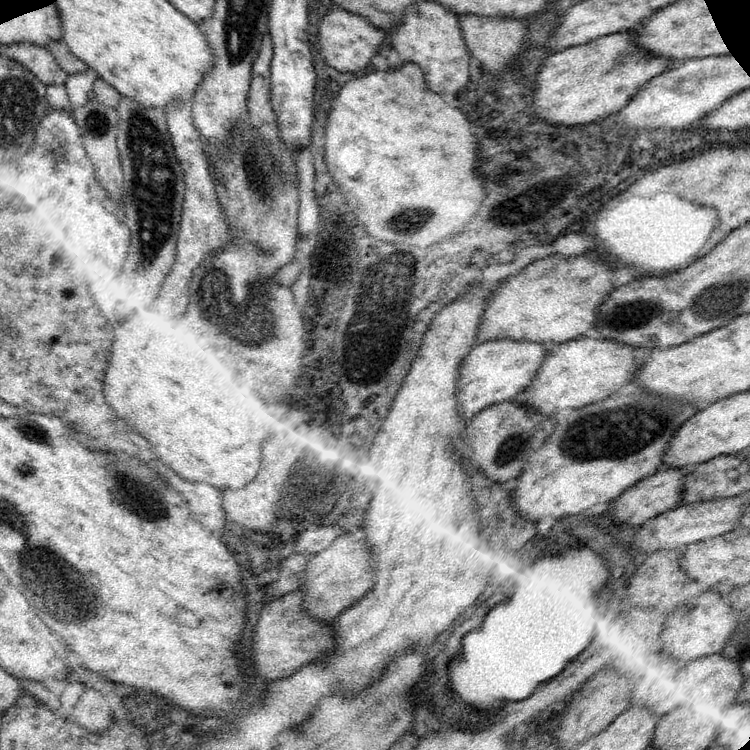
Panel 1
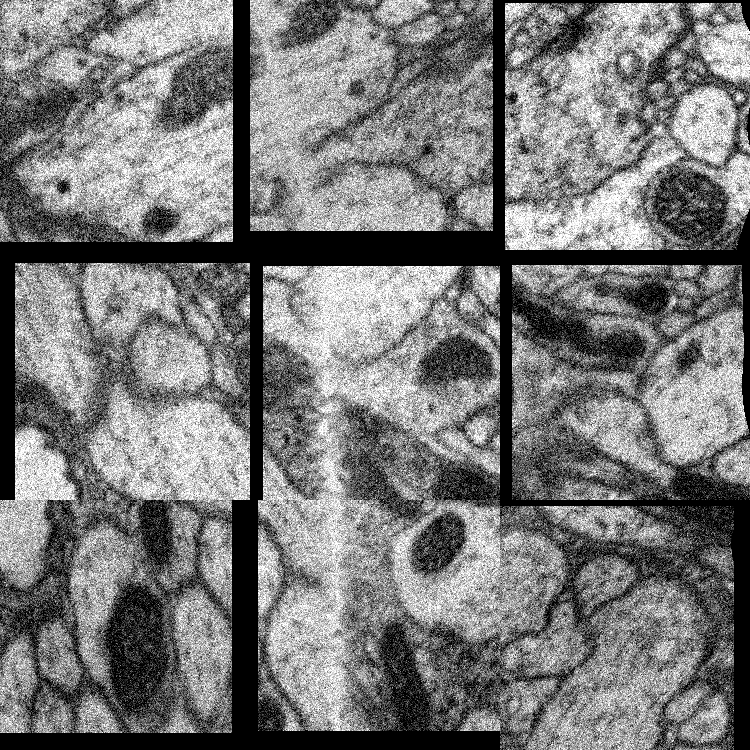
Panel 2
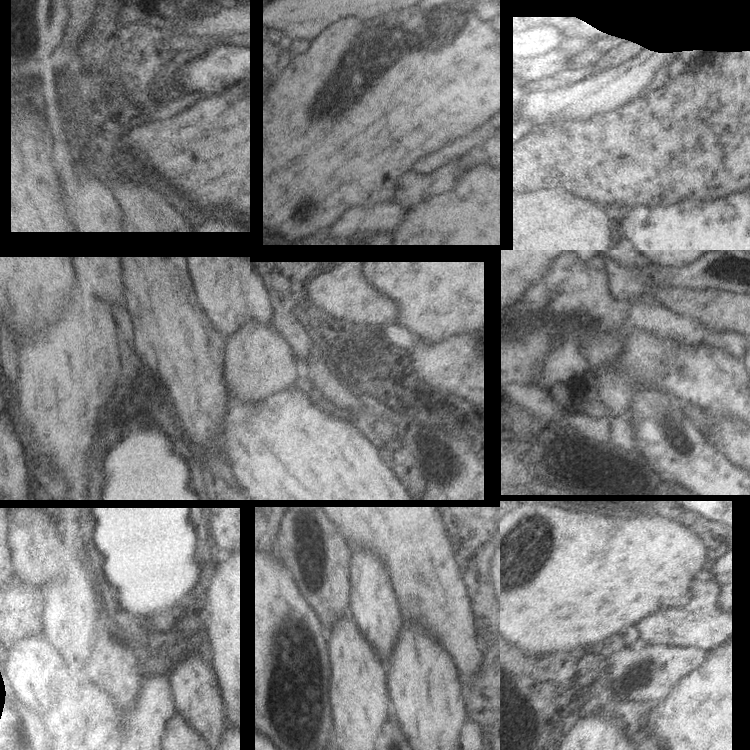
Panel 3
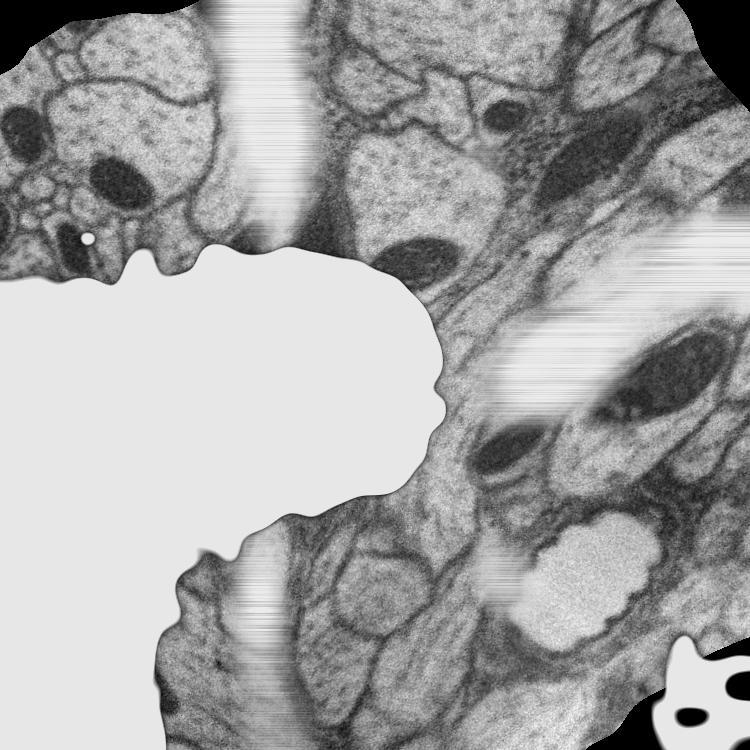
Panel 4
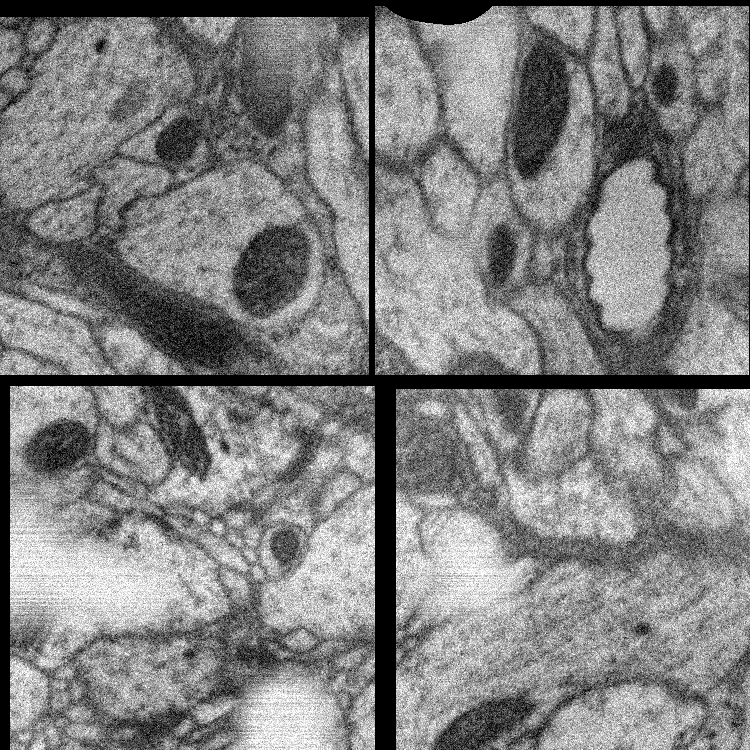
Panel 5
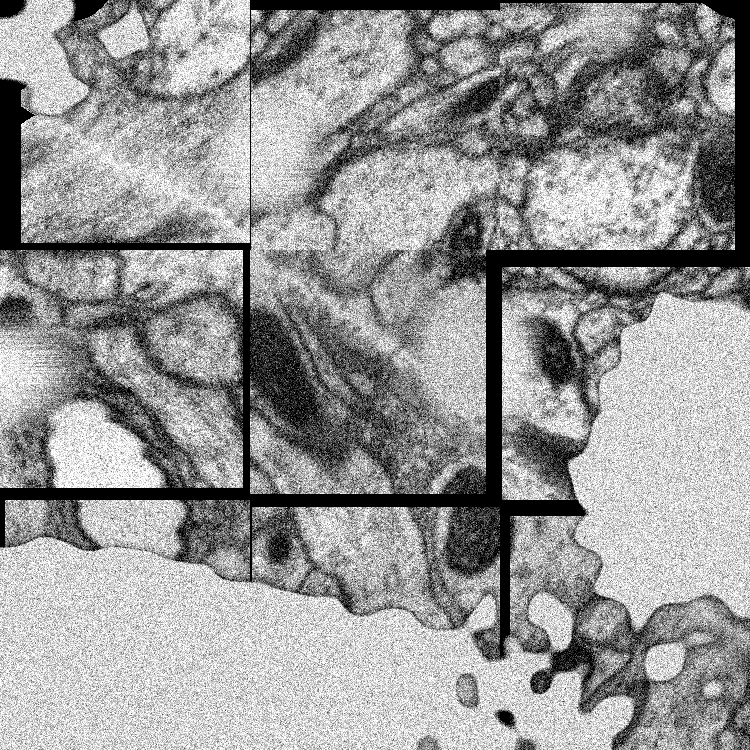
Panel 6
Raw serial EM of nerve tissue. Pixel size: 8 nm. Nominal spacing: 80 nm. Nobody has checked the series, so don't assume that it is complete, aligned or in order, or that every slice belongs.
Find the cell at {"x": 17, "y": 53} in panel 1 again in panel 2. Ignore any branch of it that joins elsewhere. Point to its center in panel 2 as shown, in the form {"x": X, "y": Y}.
{"x": 721, "y": 273}

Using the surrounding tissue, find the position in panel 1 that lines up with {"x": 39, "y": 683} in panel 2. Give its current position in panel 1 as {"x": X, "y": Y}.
{"x": 699, "y": 493}

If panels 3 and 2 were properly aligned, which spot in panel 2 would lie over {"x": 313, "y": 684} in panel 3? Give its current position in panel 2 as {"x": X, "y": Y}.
{"x": 163, "y": 673}

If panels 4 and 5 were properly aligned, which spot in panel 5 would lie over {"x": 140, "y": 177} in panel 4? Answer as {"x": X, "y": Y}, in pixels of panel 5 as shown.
{"x": 55, "y": 431}

